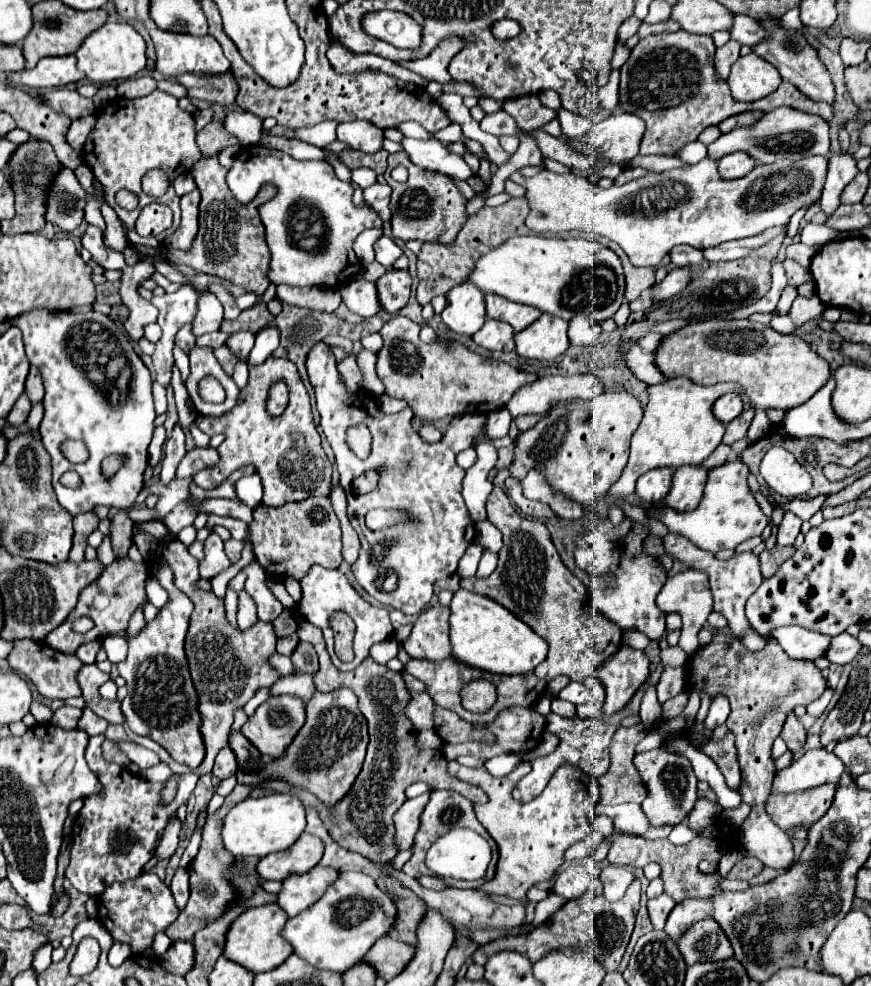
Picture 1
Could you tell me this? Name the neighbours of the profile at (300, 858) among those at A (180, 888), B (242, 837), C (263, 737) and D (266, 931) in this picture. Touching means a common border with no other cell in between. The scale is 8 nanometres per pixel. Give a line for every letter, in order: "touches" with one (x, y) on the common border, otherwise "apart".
A: apart
B: touches (283, 850)
C: apart
D: apart

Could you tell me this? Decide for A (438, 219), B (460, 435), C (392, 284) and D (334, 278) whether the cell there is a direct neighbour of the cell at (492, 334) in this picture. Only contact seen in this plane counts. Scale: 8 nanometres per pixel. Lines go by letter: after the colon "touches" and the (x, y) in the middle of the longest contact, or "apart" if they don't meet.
A: apart
B: apart
C: apart
D: apart

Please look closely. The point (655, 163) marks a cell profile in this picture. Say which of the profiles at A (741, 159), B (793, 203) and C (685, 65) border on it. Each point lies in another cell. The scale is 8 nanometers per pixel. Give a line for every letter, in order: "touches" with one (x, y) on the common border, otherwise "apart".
A: apart
B: touches (667, 170)
C: touches (656, 154)

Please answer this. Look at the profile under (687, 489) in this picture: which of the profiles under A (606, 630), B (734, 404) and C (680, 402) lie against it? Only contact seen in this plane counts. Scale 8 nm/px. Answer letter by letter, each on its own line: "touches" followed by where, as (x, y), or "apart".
A: apart
B: apart
C: touches (687, 465)

